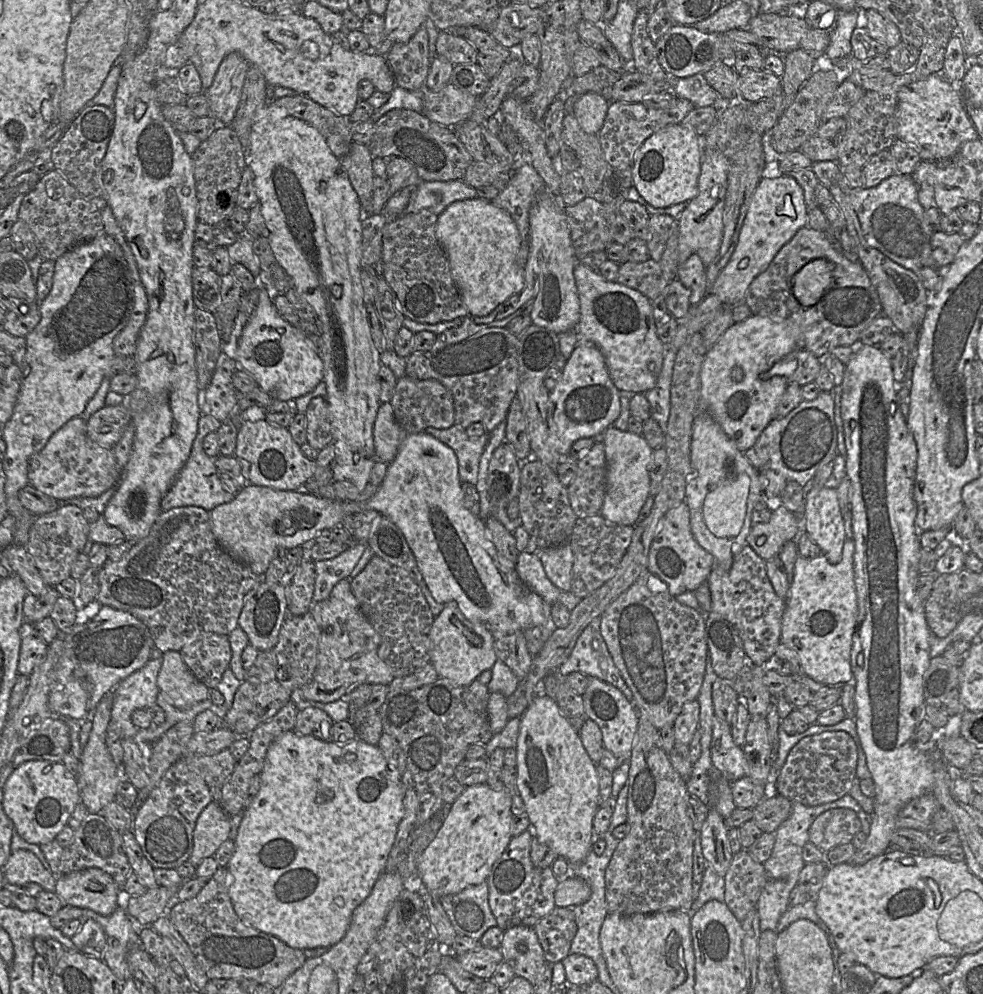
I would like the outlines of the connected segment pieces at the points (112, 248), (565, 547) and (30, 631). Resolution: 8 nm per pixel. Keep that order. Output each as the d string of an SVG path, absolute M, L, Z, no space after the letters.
M105 232L98 235L93 240L88 242L81 243L71 250L67 251L60 258L55 261L55 270L53 277L52 288L48 294L48 296L39 303L39 311L40 311L40 322L38 325L25 337L26 339L26 353L24 359L19 366L21 371L20 378L20 389L17 397L17 401L15 403L13 414L11 418L8 420L4 427L3 431L3 440L6 444L6 452L4 454L4 458L2 460L3 470L6 476L6 481L4 485L4 491L6 496L6 505L8 514L14 518L13 524L13 543L19 546L25 546L29 539L29 530L31 525L33 524L35 515L29 512L23 505L21 504L18 493L19 491L29 484L28 482L28 461L29 459L36 453L39 453L47 444L50 437L58 431L62 426L64 426L69 420L79 417L86 408L86 405L91 400L91 398L95 395L97 390L99 389L102 380L107 376L107 371L112 363L112 360L115 357L115 352L113 348L113 342L115 337L125 328L127 325L131 314L133 312L133 308L135 305L135 291L134 291L134 280L132 278L128 263L125 259L124 252L121 246L116 242L116 240Z
M569 543L538 550L548 579L560 590L571 591L574 555Z
M24 620L19 628L21 646L17 672L30 676L36 666L46 657L48 645L37 635L33 623Z

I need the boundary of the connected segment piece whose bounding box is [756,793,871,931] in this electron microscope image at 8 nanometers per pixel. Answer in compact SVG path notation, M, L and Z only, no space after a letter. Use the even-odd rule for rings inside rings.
M847 793L842 798L818 806L805 806L799 802L791 802L792 809L789 817L774 832L775 844L770 858L763 863L767 874L767 882L758 899L756 909L759 913L760 930L774 930L782 914L788 909L790 892L797 885L799 874L805 866L802 849L809 842L809 828L814 820L822 813L834 808L849 808L861 821L861 831L868 836L871 827L871 816L867 814L858 802Z

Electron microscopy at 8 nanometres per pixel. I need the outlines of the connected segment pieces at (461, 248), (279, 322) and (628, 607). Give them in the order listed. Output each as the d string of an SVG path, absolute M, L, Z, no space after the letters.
M479 197L451 203L436 224L436 237L444 249L452 278L470 316L489 315L499 304L525 288L524 268L517 263L521 238L511 215Z
M258 298L255 312L237 343L236 361L273 399L295 400L313 391L324 379L324 363L308 338L277 311L273 300Z
M645 571L626 592L622 593L618 598L611 602L604 610L601 615L600 632L615 666L632 692L632 704L637 710L638 718L639 713L645 713L652 725L658 730L664 726L673 726L677 716L682 710L683 705L686 702L697 699L703 683L708 657L708 645L706 640L706 621L701 614L691 607L680 604L676 598L669 593L668 586L664 581L650 571Z

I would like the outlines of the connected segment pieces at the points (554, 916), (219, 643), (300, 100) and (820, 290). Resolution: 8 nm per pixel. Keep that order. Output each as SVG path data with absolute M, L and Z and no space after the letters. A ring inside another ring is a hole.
M557 907L533 927L548 964L561 962L570 954L577 923L573 909Z
M212 632L203 634L179 652L194 676L209 689L217 686L231 660L228 635Z
M301 94L271 99L269 102L284 107L291 116L315 127L337 158L342 159L348 153L353 140L347 117Z
M823 258L810 261L792 278L792 292L803 307L816 305L831 284L835 265Z

